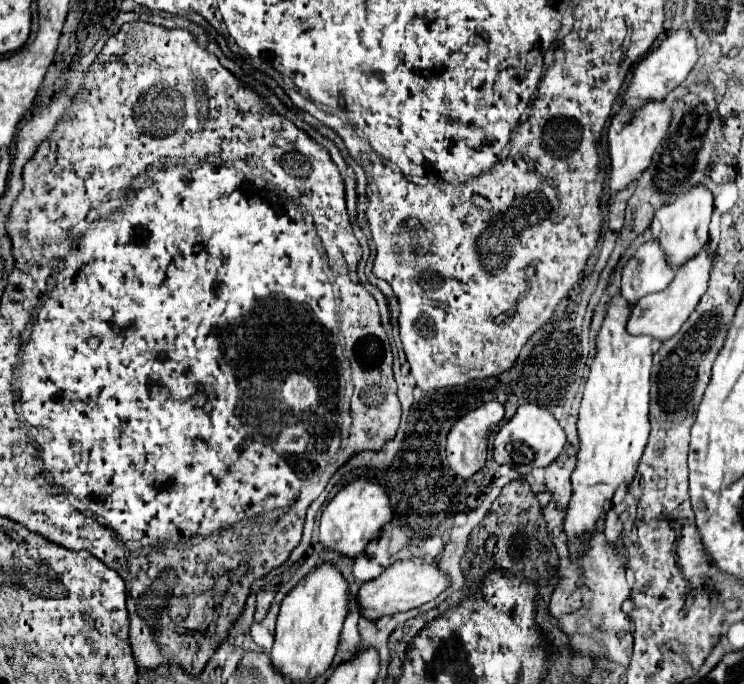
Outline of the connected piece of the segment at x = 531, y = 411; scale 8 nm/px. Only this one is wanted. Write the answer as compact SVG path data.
M523 404L517 408L515 416L501 426L501 430L495 436L493 442L493 458L497 464L507 464L511 468L539 468L539 466L549 466L563 450L565 446L565 432L555 420L551 412L545 408L539 408L535 404Z

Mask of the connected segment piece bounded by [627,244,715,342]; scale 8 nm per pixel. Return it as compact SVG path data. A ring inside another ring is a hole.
M707 244L695 258L685 262L675 272L673 282L663 292L647 294L643 300L639 300L633 306L633 312L627 320L627 332L629 334L645 334L645 336L655 338L657 342L665 342L673 334L677 334L679 328L683 326L683 322L687 320L687 314L691 314L695 310L699 298L707 290L707 280L709 280L709 270L711 270L711 264L713 264L713 256L715 256L715 252Z

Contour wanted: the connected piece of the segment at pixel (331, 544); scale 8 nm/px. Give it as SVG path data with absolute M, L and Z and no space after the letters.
M355 478L341 488L321 514L319 542L329 550L339 550L345 556L365 554L367 544L391 520L391 504L387 490L373 478Z

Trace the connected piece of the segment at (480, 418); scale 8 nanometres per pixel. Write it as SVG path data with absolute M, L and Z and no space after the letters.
M487 402L455 422L451 432L447 434L447 462L455 470L455 474L459 474L461 478L471 478L477 470L483 468L487 458L489 436L503 420L503 414L505 414L505 406L501 402Z

